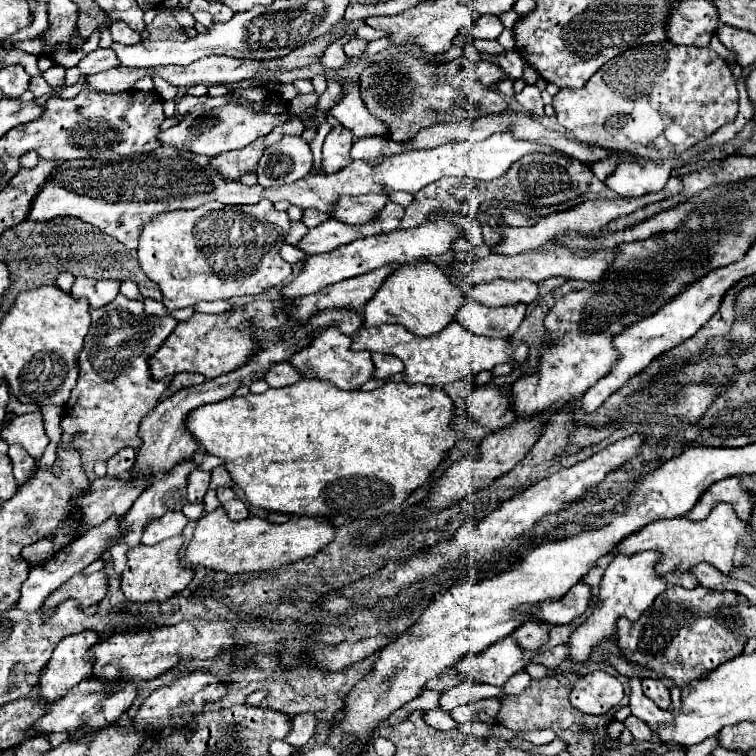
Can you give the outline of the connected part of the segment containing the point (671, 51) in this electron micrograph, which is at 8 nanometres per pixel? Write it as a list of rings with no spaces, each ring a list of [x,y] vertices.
[[[668,40],[642,44],[606,62],[584,88],[562,88],[552,100],[558,122],[580,142],[606,150],[632,152],[648,160],[670,160],[712,136],[738,114],[736,78],[724,60],[710,48],[678,46]]]

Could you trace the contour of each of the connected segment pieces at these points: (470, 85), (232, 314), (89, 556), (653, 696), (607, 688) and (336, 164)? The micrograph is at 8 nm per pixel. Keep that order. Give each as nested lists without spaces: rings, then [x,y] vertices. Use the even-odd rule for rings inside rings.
[[[388,50],[370,62],[360,76],[360,96],[368,112],[388,126],[388,136],[396,142],[412,138],[418,130],[436,122],[462,122],[468,112],[452,108],[460,98],[474,98],[480,102],[482,114],[498,114],[508,108],[502,94],[484,88],[474,76],[474,64],[462,56],[450,64],[434,64],[414,58],[410,52]]]
[[[255,300],[222,315],[219,313],[206,316],[205,313],[194,313],[194,316],[188,322],[178,322],[174,332],[160,346],[160,352],[156,352],[152,356],[152,360],[148,360],[152,378],[162,380],[164,376],[178,374],[178,372],[198,372],[206,378],[216,378],[224,372],[236,370],[252,354],[256,354],[258,344],[256,344],[254,336],[260,330],[276,330],[288,320],[288,314],[284,314],[280,318],[276,316],[276,308],[280,308],[280,306],[282,306],[280,300]],[[244,321],[251,323],[250,328],[248,330],[238,330],[240,323]]]
[[[108,520],[108,524],[100,524],[96,528],[90,528],[84,536],[74,540],[64,552],[60,552],[60,556],[56,556],[56,560],[48,560],[48,564],[40,564],[40,568],[32,568],[30,574],[28,574],[28,580],[22,584],[22,596],[20,596],[18,604],[16,604],[16,608],[24,610],[24,612],[40,610],[44,600],[56,588],[60,588],[74,574],[82,572],[88,564],[98,560],[108,550],[108,536],[112,536],[112,532],[116,532],[116,528],[120,528],[120,520]]]
[[[644,678],[644,682],[642,682],[642,686],[644,686],[644,694],[652,700],[652,702],[656,702],[656,706],[660,708],[660,710],[668,710],[670,708],[670,690],[666,688],[666,684],[662,682],[662,680],[656,680],[656,678]]]
[[[592,672],[578,678],[570,692],[574,708],[586,714],[606,714],[622,700],[622,684],[608,672]]]
[[[344,126],[332,128],[332,132],[326,136],[324,148],[322,148],[322,170],[326,174],[334,174],[340,168],[346,168],[350,158],[350,148],[352,148],[352,132],[346,130]]]

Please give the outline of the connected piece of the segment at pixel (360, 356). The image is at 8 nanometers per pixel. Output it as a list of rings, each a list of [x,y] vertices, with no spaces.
[[[330,326],[324,328],[308,346],[296,352],[296,356],[292,356],[292,360],[288,362],[292,362],[294,368],[302,370],[302,376],[306,378],[324,378],[334,382],[342,390],[356,390],[360,384],[370,380],[374,364],[370,360],[370,352],[352,352],[350,344],[352,340],[348,336],[344,336],[336,326]]]

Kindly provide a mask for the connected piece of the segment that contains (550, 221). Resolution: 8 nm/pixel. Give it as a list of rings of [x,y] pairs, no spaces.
[[[594,198],[594,200],[586,200],[582,204],[572,206],[570,210],[542,216],[532,226],[508,228],[508,224],[500,224],[500,242],[496,246],[492,246],[490,250],[496,252],[496,254],[516,256],[516,254],[522,254],[522,252],[532,252],[532,250],[542,248],[544,244],[548,244],[548,240],[552,240],[552,236],[560,236],[560,232],[598,232],[610,220],[622,216],[622,206],[624,204],[626,204],[624,198],[616,198],[616,200],[614,198]]]

